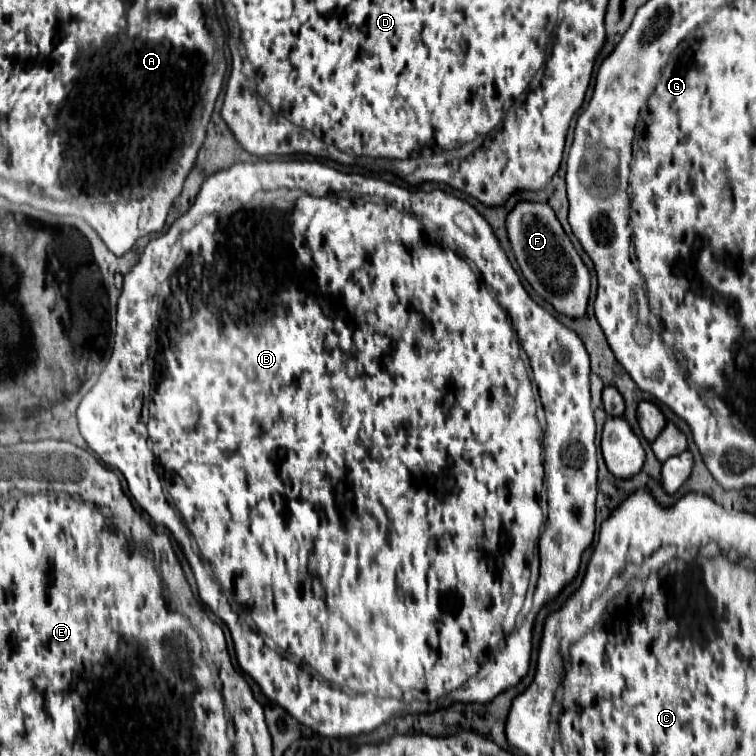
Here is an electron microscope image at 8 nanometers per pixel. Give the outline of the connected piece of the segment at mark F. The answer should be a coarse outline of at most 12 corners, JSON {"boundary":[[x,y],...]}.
{"boundary":[[551,207],[507,217],[517,263],[557,313],[583,317],[591,275]]}

